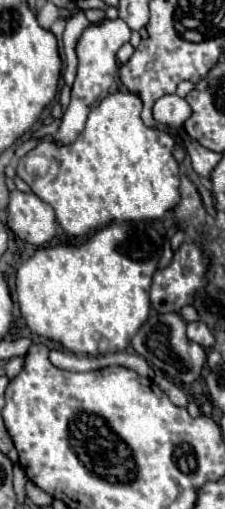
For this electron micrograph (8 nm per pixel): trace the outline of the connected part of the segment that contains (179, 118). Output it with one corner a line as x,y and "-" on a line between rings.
176,94
162,96
154,104
154,118
160,124
168,124
174,128
180,128
190,118
190,114
192,114
192,110
190,110
188,102

